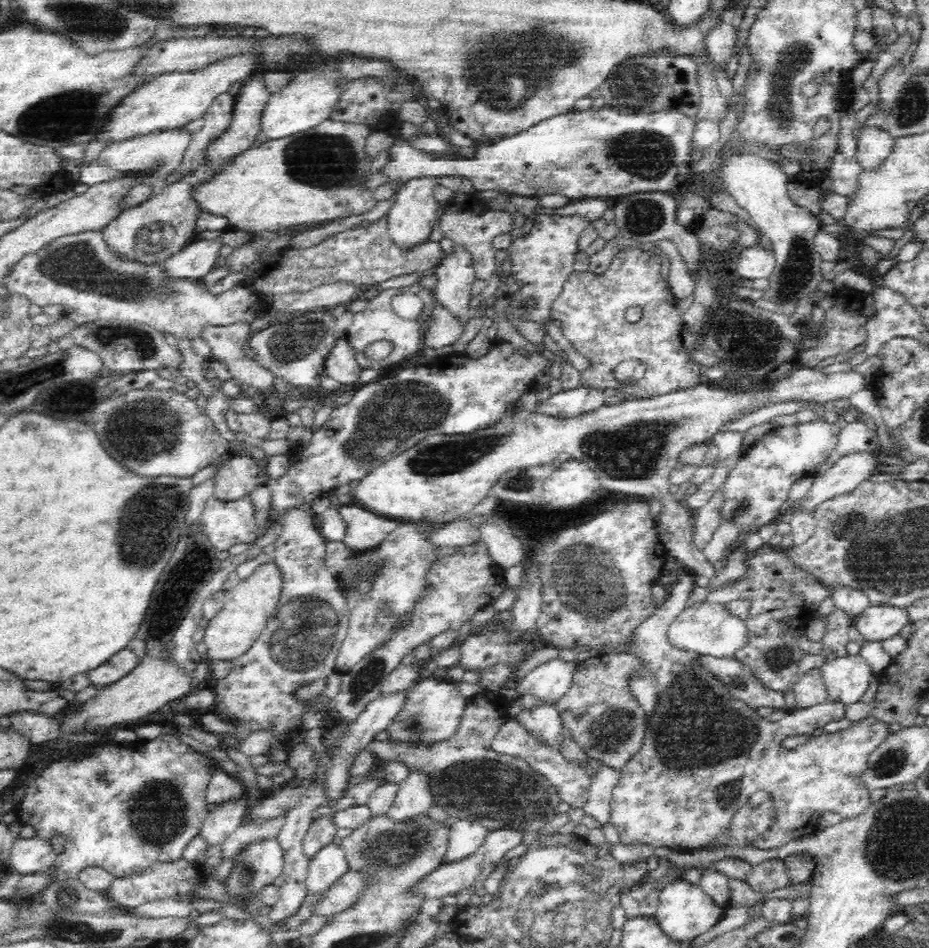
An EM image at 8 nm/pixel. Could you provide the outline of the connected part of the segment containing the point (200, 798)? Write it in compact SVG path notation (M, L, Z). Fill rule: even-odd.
M164 732L153 740L135 740L126 743L118 743L111 746L102 746L98 748L91 756L81 761L64 761L55 760L52 764L42 770L41 775L36 781L28 783L25 797L15 811L19 820L23 824L33 825L35 834L52 838L57 833L65 835L65 843L62 852L57 854L55 865L53 867L54 876L62 879L76 878L81 868L96 865L109 870L115 877L118 876L138 876L146 872L175 863L182 859L182 854L190 840L201 832L203 820L208 816L211 804L205 799L205 789L208 785L211 772L216 767L212 764L212 759L208 754L201 753L192 749L191 746L179 740L174 734Z

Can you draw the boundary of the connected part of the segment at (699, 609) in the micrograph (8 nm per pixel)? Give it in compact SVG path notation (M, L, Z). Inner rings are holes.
M720 603L687 604L669 624L665 639L670 647L688 651L695 655L730 657L732 652L745 644L744 621L730 615Z

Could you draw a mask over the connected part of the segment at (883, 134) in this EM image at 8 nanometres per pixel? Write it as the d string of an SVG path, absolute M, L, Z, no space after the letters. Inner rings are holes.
M862 127L857 137L857 159L864 173L875 173L892 153L895 140L884 127Z

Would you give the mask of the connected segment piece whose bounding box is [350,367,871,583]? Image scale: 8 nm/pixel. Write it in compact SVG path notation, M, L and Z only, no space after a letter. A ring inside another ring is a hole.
M800 367L790 376L786 375L781 380L776 380L770 383L770 385L773 388L772 392L768 392L768 389L763 389L760 391L756 391L755 394L744 393L736 395L732 394L732 391L728 392L728 389L715 388L704 383L698 383L696 386L688 387L681 391L671 392L667 395L660 395L648 398L629 397L619 404L604 404L600 408L591 410L590 412L574 415L570 418L563 419L554 418L550 416L540 416L526 410L523 411L522 409L518 408L512 413L512 415L502 414L500 418L496 418L496 420L494 420L492 424L480 426L476 428L476 430L471 430L470 432L463 433L462 435L432 434L430 436L424 437L422 440L419 440L418 443L413 444L412 446L410 446L410 448L404 450L404 452L400 452L400 454L396 454L396 456L393 456L390 460L387 460L382 464L378 464L378 466L372 468L372 470L368 470L368 472L366 472L366 474L364 474L362 478L359 478L357 480L358 484L356 484L356 486L354 486L354 489L351 489L350 492L350 496L352 497L352 504L362 508L364 511L372 511L373 514L376 515L392 516L392 518L410 518L409 521L423 520L426 522L429 521L430 523L449 523L453 522L454 520L458 520L465 513L468 513L470 510L476 507L479 503L482 503L482 500L484 500L484 498L491 495L493 493L493 488L496 486L496 484L498 484L499 478L503 474L506 474L510 471L514 471L516 469L530 468L538 466L539 464L552 463L560 452L568 452L568 454L571 454L573 458L585 462L586 464L588 464L588 466L590 466L590 468L592 468L592 470L595 470L598 480L600 481L600 485L604 489L618 490L618 492L628 492L628 494L638 494L638 496L646 496L649 501L653 499L660 500L663 505L663 508L659 515L659 524L662 524L662 526L664 526L666 529L665 532L670 533L671 535L670 540L665 544L667 557L676 559L682 566L688 567L690 570L694 571L696 575L700 576L701 578L704 578L705 581L709 583L718 579L720 570L719 568L715 567L715 563L712 563L710 559L706 558L706 556L702 552L699 552L697 548L694 547L694 529L692 528L692 517L690 516L690 509L687 506L682 506L680 502L677 502L674 499L674 497L669 496L667 494L667 489L670 488L671 484L671 482L669 481L670 471L672 470L672 467L679 461L679 456L680 454L682 454L682 451L688 447L691 447L694 444L700 444L702 442L712 440L713 435L719 430L719 428L730 420L731 414L733 415L739 410L744 410L744 408L747 408L749 406L753 407L755 404L758 404L760 407L776 401L792 401L802 399L809 401L814 400L817 402L819 401L822 404L829 404L833 400L838 400L841 398L848 399L850 398L850 396L852 396L852 394L860 392L860 390L866 390L866 388L871 388L871 378L860 372L857 372L854 369L844 370L843 372L832 372L831 374L823 374L822 372L817 370L817 368Z

